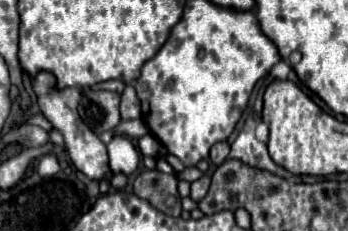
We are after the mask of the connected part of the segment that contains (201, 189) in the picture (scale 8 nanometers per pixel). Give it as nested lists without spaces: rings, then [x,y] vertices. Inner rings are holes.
[[[201,176],[199,180],[191,182],[191,194],[189,196],[193,202],[199,202],[207,194],[207,190],[209,190],[209,176]]]

